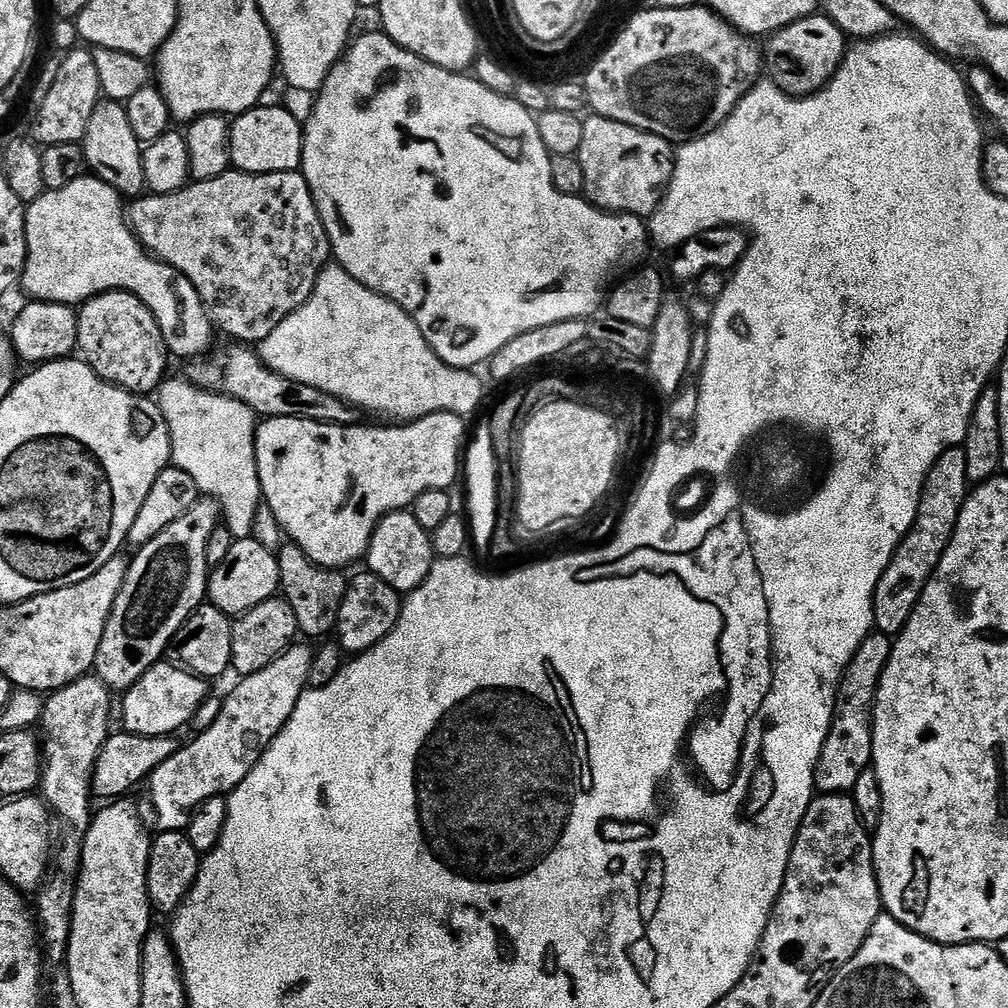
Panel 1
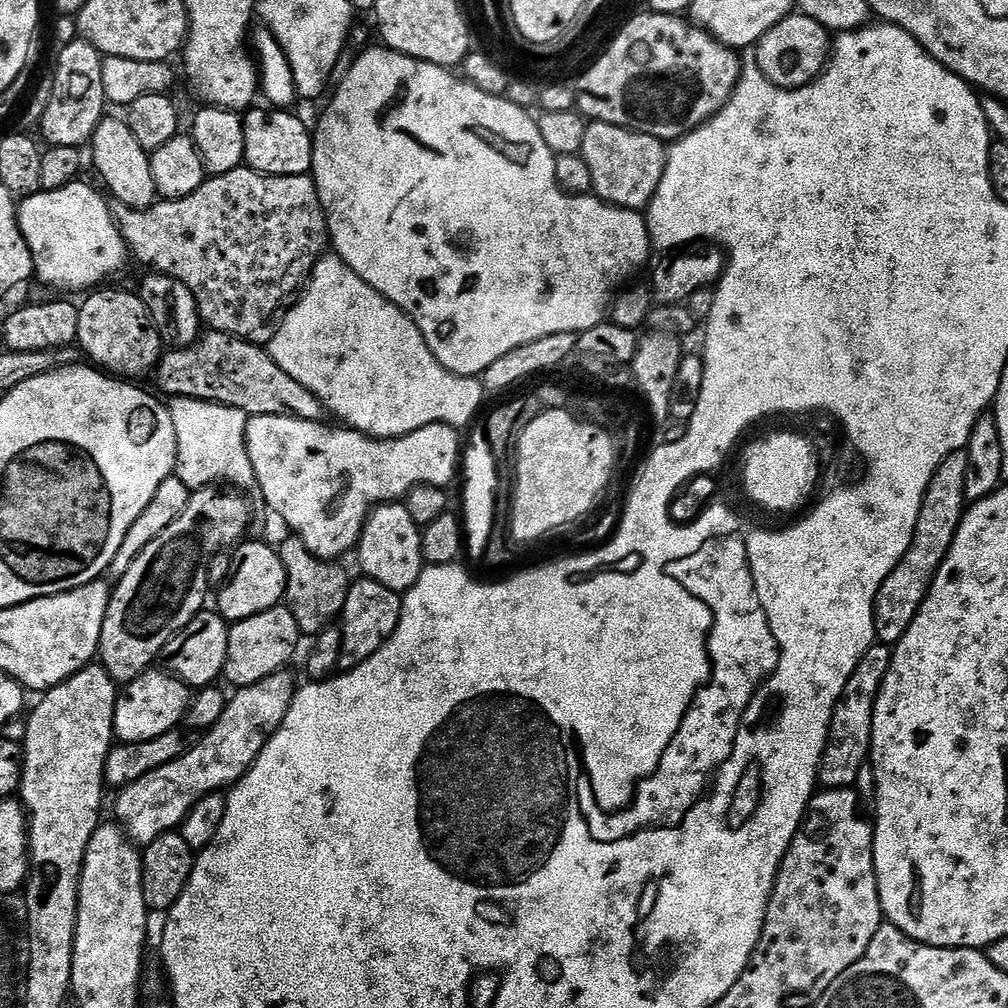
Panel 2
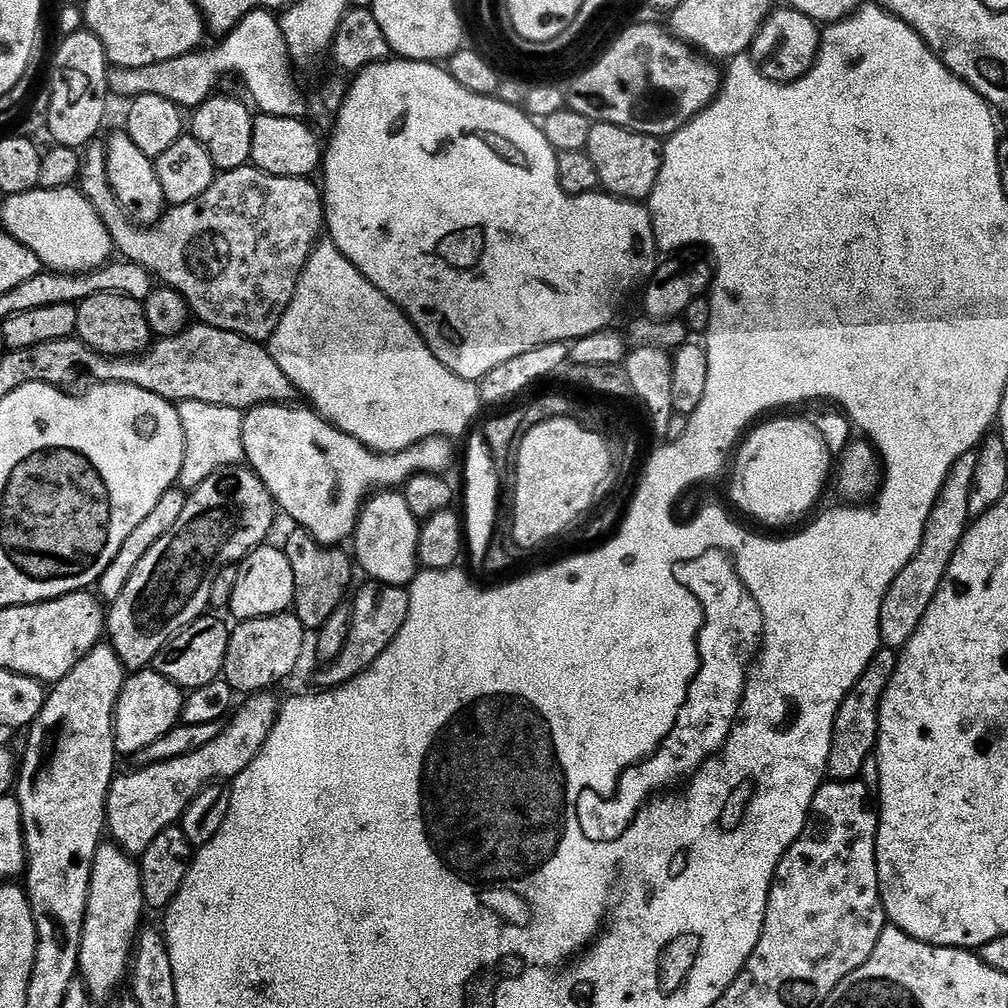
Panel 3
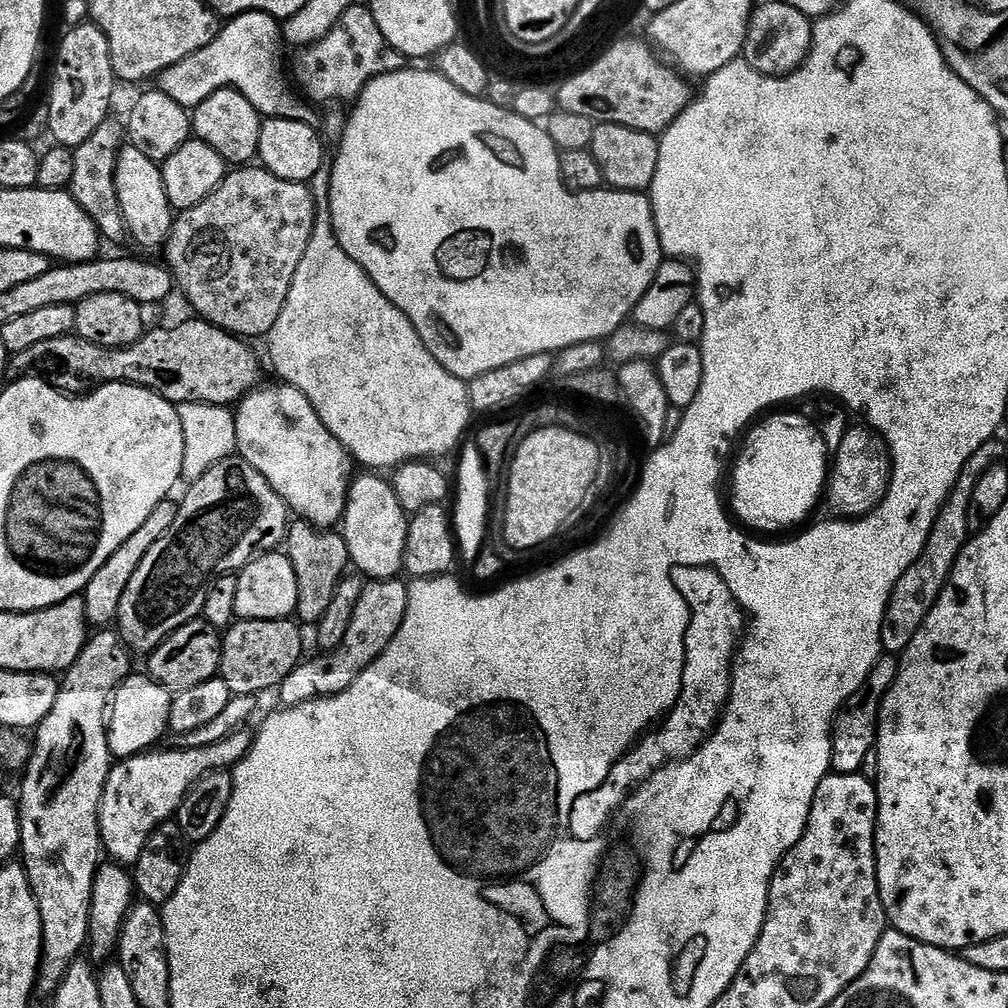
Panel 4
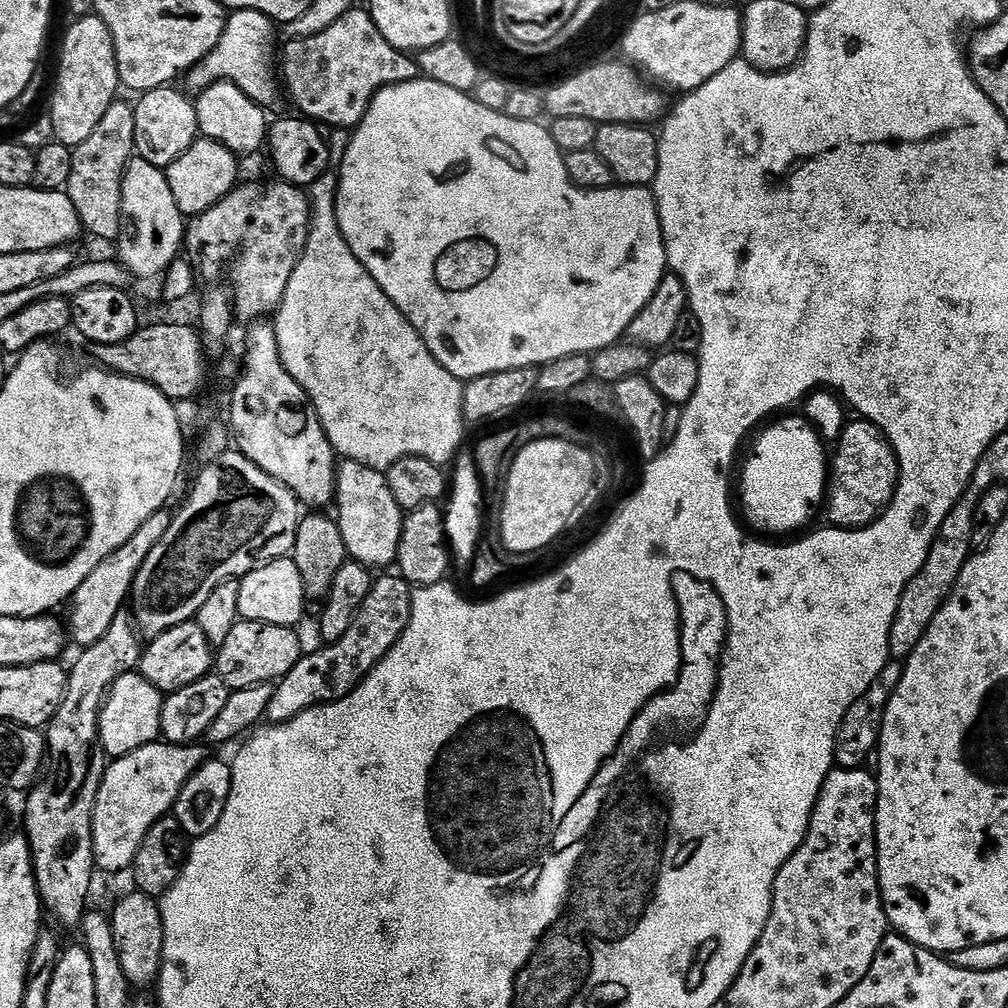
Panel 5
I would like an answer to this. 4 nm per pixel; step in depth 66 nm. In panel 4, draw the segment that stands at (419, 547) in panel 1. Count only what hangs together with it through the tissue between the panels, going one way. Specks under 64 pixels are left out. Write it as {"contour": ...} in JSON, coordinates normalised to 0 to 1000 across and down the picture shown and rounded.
{"contour":[[[377,470],[354,471],[345,483],[345,501],[339,513],[339,531],[348,563],[369,575],[387,575],[398,570],[405,537],[406,509],[395,498],[388,479]]]}

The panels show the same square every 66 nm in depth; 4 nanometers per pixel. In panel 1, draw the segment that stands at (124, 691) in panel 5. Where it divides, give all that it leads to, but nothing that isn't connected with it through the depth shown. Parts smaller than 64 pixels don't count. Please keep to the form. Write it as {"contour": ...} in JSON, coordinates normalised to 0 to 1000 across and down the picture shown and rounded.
{"contour":[[[170,657],[155,659],[133,682],[122,688],[123,718],[122,725],[138,730],[169,730],[178,727],[178,722],[189,719],[196,700],[200,700],[208,689],[207,676],[201,671],[193,671]]]}

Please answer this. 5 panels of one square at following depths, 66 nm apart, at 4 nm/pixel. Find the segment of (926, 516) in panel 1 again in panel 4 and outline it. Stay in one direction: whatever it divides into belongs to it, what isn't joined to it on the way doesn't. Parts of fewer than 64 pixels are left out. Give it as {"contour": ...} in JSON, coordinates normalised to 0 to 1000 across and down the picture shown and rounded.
{"contour":[[[988,435],[980,437],[974,442],[974,446],[970,446],[970,450],[966,450],[966,454],[960,456],[960,461],[957,462],[951,479],[948,480],[948,485],[944,487],[939,499],[937,500],[937,505],[933,507],[933,513],[929,516],[917,548],[905,559],[903,565],[891,577],[881,598],[881,609],[877,614],[876,646],[878,648],[896,649],[900,645],[907,629],[911,629],[915,617],[919,617],[923,605],[931,597],[935,585],[948,564],[952,548],[962,535],[960,507],[964,501],[964,488],[968,485],[968,477],[975,472],[977,466],[997,455],[996,444],[990,438],[991,436]]]}

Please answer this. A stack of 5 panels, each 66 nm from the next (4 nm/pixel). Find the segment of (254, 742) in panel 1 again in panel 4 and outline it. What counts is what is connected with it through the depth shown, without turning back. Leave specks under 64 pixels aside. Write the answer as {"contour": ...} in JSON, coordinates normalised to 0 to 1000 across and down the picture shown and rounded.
{"contour":[[[239,724],[212,740],[181,742],[171,746],[148,744],[112,757],[99,797],[99,835],[104,846],[120,859],[134,859],[149,827],[178,807],[190,779],[208,766],[233,763],[248,743],[251,727]]]}

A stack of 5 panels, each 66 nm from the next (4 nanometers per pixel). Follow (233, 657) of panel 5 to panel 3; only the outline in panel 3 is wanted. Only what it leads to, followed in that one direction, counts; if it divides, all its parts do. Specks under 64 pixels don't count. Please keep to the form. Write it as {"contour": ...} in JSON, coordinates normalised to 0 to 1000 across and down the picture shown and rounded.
{"contour":[[[289,606],[277,607],[275,611],[264,613],[252,613],[251,615],[239,615],[226,628],[226,640],[224,641],[224,657],[220,673],[228,682],[231,688],[253,688],[273,684],[273,679],[278,679],[298,659],[302,651],[302,631],[304,625],[300,617]]]}

